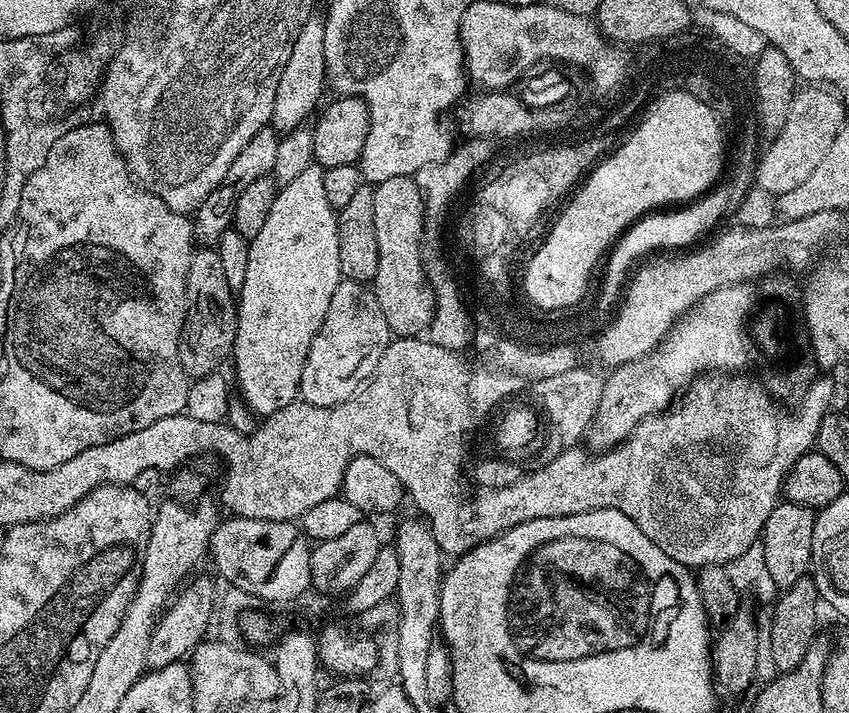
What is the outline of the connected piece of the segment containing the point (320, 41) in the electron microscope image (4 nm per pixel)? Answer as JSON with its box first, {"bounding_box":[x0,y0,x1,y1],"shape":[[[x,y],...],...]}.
{"bounding_box":[270,14,326,133],"shape":[[[313,14],[308,17],[307,22],[302,26],[298,38],[294,38],[290,58],[278,78],[276,101],[270,121],[271,127],[275,128],[277,133],[295,132],[297,128],[308,122],[304,120],[310,119],[309,121],[311,121],[313,119],[314,113],[321,107],[322,99],[320,100],[320,95],[323,94],[324,88],[326,92],[325,70],[324,22],[319,15]]]}

